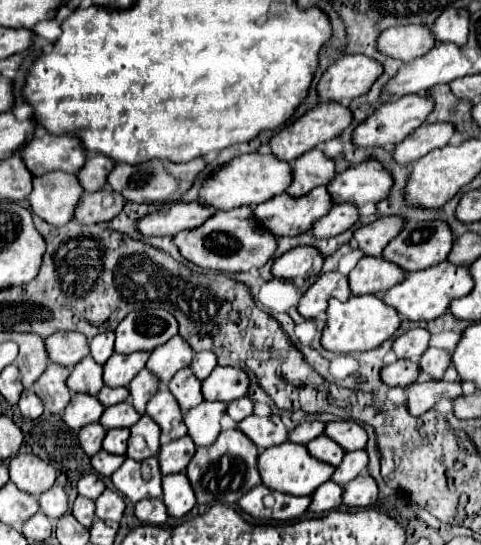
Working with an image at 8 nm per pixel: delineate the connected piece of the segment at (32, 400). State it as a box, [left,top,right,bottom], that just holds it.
[18,389,42,419]

